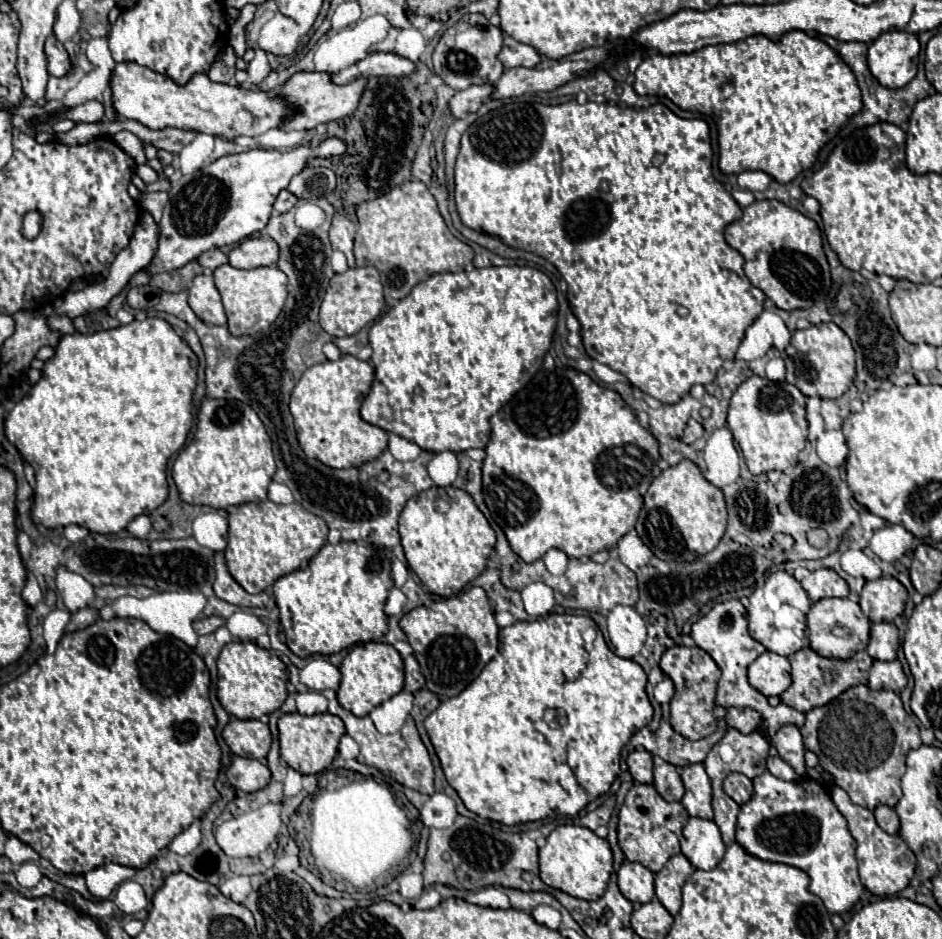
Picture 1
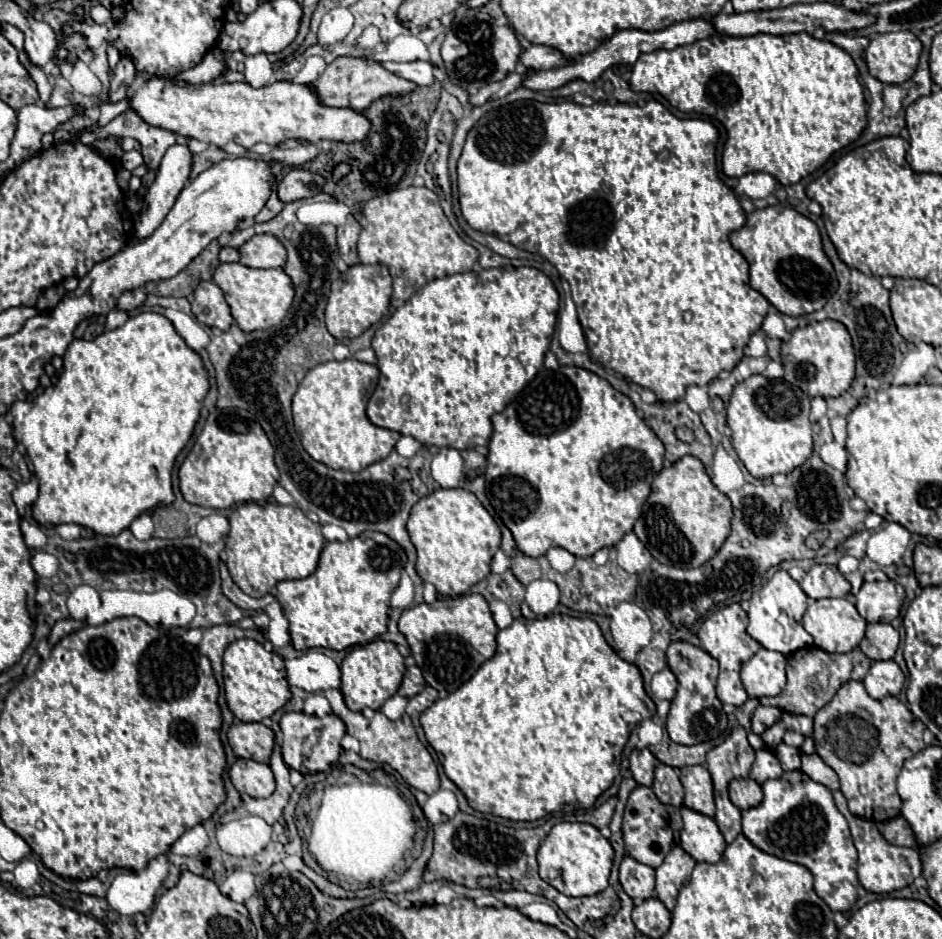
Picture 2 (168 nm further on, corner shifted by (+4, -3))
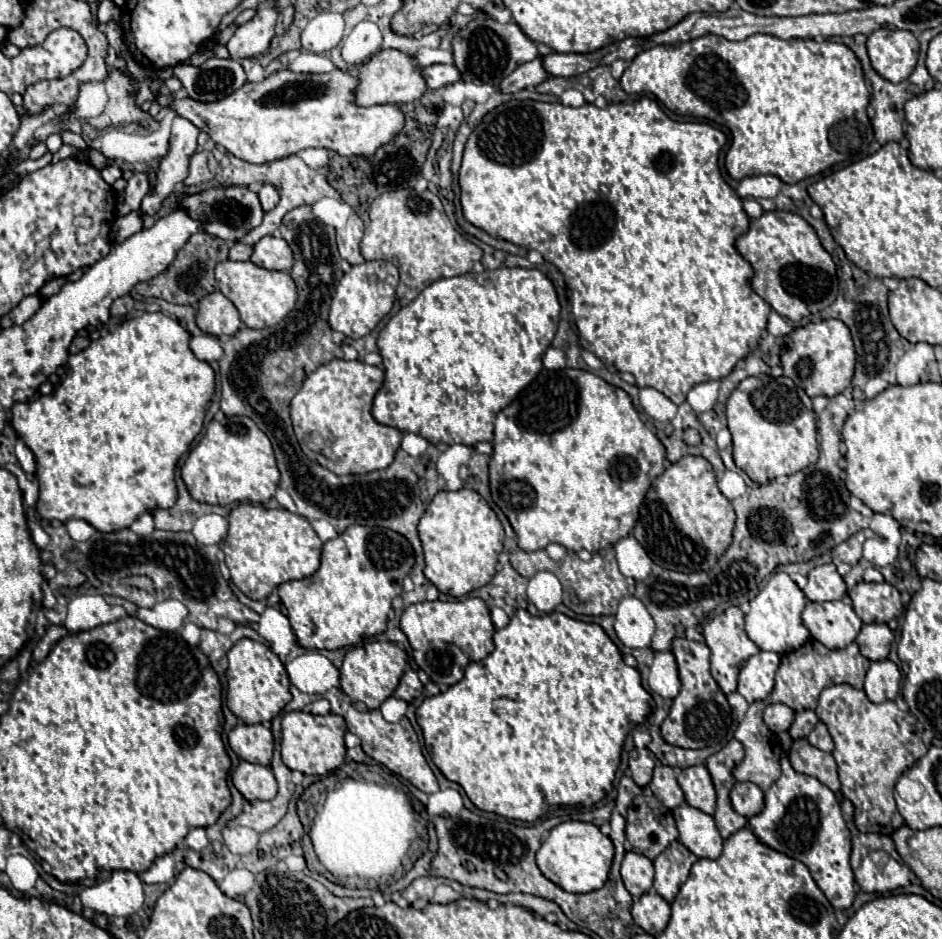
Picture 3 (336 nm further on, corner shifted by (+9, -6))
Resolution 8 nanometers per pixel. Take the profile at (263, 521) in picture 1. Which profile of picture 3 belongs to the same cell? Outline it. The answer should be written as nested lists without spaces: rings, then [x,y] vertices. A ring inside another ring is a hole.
[[[238,504],[228,516],[230,528],[226,546],[226,566],[232,582],[252,600],[268,598],[280,584],[288,580],[302,580],[312,576],[320,566],[322,542],[312,524],[298,514],[284,508],[268,510],[264,506]]]

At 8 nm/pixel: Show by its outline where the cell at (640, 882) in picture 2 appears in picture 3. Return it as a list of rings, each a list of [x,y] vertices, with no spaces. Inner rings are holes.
[[[626,852],[624,860],[622,860],[622,882],[626,886],[626,890],[638,898],[646,892],[652,890],[652,880],[654,880],[654,866],[648,858],[636,854],[636,852]]]

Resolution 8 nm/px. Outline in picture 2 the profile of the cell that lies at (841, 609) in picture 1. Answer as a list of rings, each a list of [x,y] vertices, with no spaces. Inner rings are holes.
[[[817,599],[809,601],[809,607],[803,615],[803,627],[813,637],[815,645],[829,653],[847,653],[859,645],[865,635],[867,621],[857,613],[855,605],[847,599]]]

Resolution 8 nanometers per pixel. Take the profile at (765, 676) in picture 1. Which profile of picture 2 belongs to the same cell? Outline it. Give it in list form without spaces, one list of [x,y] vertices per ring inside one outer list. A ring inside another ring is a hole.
[[[759,649],[743,667],[741,667],[741,681],[747,695],[753,697],[767,697],[777,695],[785,689],[785,655],[769,649]]]

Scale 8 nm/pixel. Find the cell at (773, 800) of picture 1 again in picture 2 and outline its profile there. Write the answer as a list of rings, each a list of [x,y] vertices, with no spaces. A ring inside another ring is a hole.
[[[785,771],[779,779],[761,785],[763,801],[755,809],[741,811],[743,835],[761,851],[805,865],[815,877],[817,895],[833,911],[849,911],[857,899],[857,849],[847,819],[835,807],[831,791],[815,783],[803,771]]]

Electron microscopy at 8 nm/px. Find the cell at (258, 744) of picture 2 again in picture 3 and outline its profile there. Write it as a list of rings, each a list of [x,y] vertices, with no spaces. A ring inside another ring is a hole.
[[[240,722],[228,734],[228,744],[240,760],[270,766],[274,738],[272,738],[272,732],[268,728],[264,728],[262,724],[248,726],[248,724]]]

